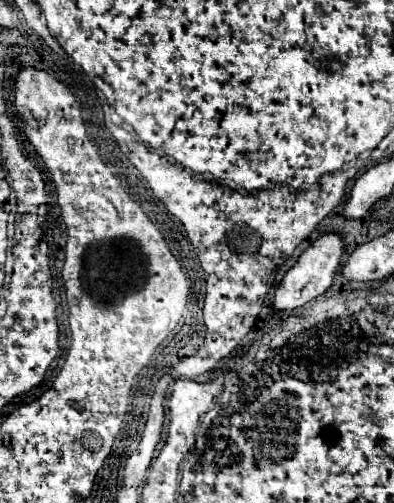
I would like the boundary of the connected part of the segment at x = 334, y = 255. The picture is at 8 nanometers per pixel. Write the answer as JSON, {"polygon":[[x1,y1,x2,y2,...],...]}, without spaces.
{"polygon":[[331,233,331,235,319,237,309,249,305,249,301,253,297,263,285,273,283,281,277,285,275,295,273,295,273,311,291,311,291,309,303,307,311,299,323,295,331,287,331,283,339,271,343,251,345,251,345,245,339,235]]}

